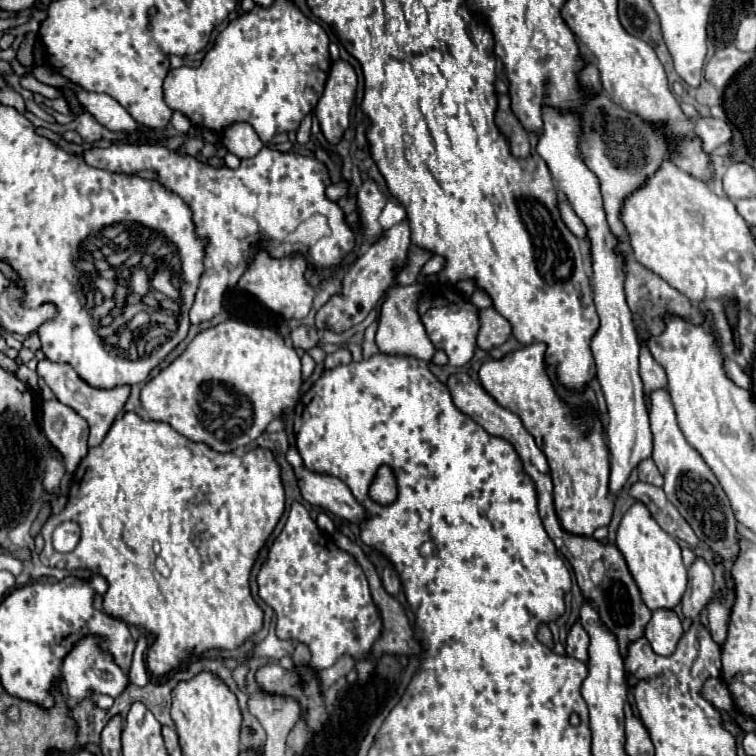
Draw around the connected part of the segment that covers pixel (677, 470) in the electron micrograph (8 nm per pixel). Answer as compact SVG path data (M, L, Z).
M655 390L651 396L651 432L653 432L653 460L659 468L659 472L665 478L665 494L667 500L679 510L679 514L689 522L693 532L697 534L699 542L713 554L715 564L723 566L727 572L731 570L733 562L739 556L739 536L737 536L737 518L731 508L731 502L727 494L723 492L719 480L711 472L711 468L705 464L705 460L687 444L683 432L677 426L675 408L671 404L671 398L665 390Z

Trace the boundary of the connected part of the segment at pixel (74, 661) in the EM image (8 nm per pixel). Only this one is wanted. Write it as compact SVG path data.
M87 636L65 658L65 662L63 662L63 682L65 682L65 696L69 700L81 702L81 700L89 698L93 692L97 692L97 694L109 694L109 696L117 698L127 688L129 678L111 660L111 656L107 656L107 652L103 652L99 648L99 638L97 636Z

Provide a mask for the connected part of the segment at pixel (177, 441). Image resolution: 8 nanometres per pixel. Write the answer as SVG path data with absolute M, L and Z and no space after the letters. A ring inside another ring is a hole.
M125 412L123 416L119 416L119 420L115 420L115 424L107 432L105 440L97 448L89 448L87 456L81 460L79 468L73 474L71 488L69 488L69 500L67 500L65 508L59 514L49 516L49 520L43 524L41 536L45 538L45 548L41 552L41 562L47 566L65 568L65 570L85 570L87 568L89 572L103 576L107 580L107 592L103 594L105 614L153 634L153 644L147 650L145 664L147 664L149 674L155 680L163 680L173 670L185 666L193 656L201 656L207 650L235 650L235 648L243 646L253 634L257 634L263 628L263 610L257 606L257 602L251 596L249 576L251 576L251 568L259 556L259 550L265 546L267 538L271 536L273 528L281 520L283 512L285 512L285 494L283 494L283 484L281 484L281 476L279 476L279 464L275 462L275 458L269 450L255 448L255 450L247 452L245 456L235 456L233 452L219 454L219 452L207 448L205 444L195 444L195 442L187 440L185 436L175 432L169 424L145 422L135 412ZM67 520L73 520L79 524L81 540L73 552L61 554L53 548L51 534L61 522L67 522ZM155 544L159 544L159 548L161 548L159 552L155 552Z

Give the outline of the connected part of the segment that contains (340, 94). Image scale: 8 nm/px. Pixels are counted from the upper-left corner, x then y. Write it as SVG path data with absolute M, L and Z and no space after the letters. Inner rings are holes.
M337 60L331 66L325 92L315 106L321 132L329 144L339 144L349 128L351 112L357 88L357 74L349 62Z

